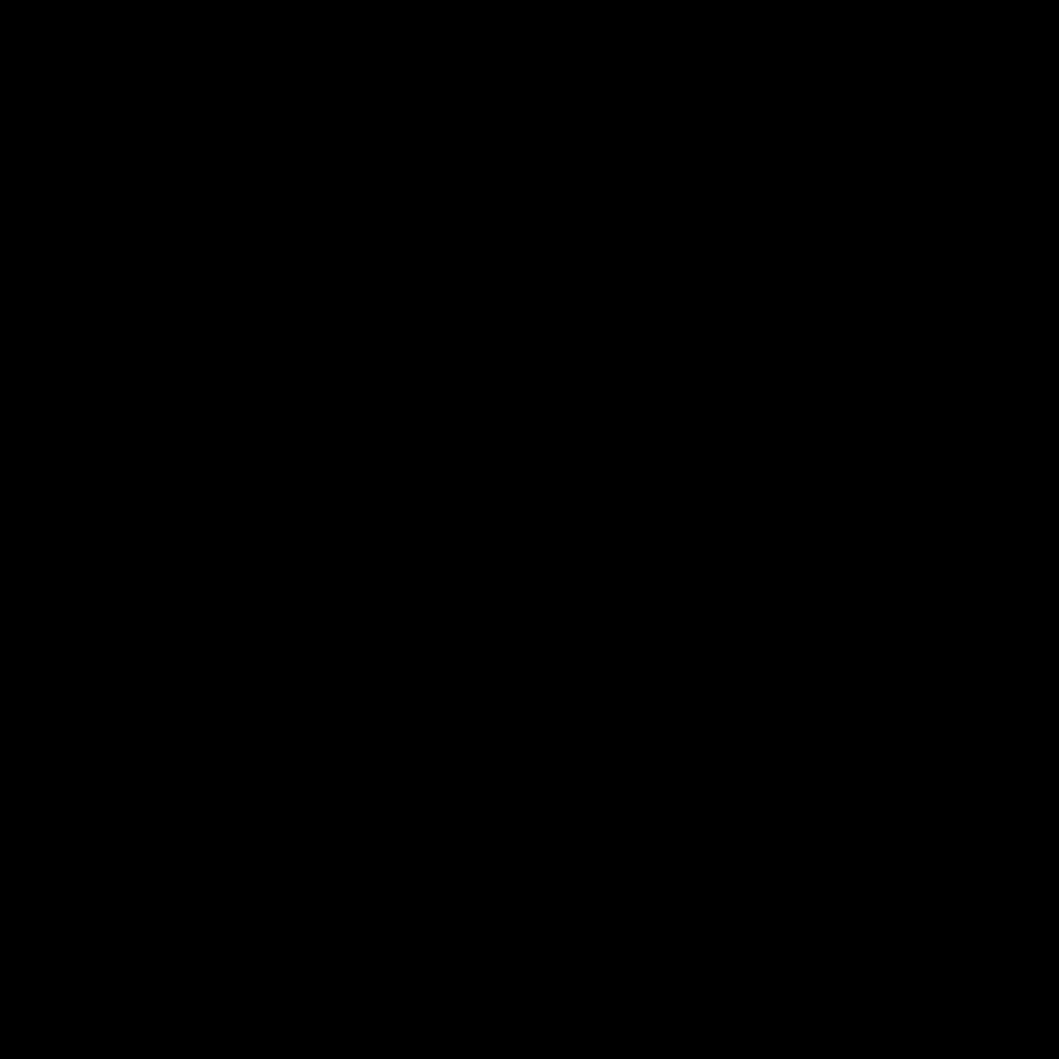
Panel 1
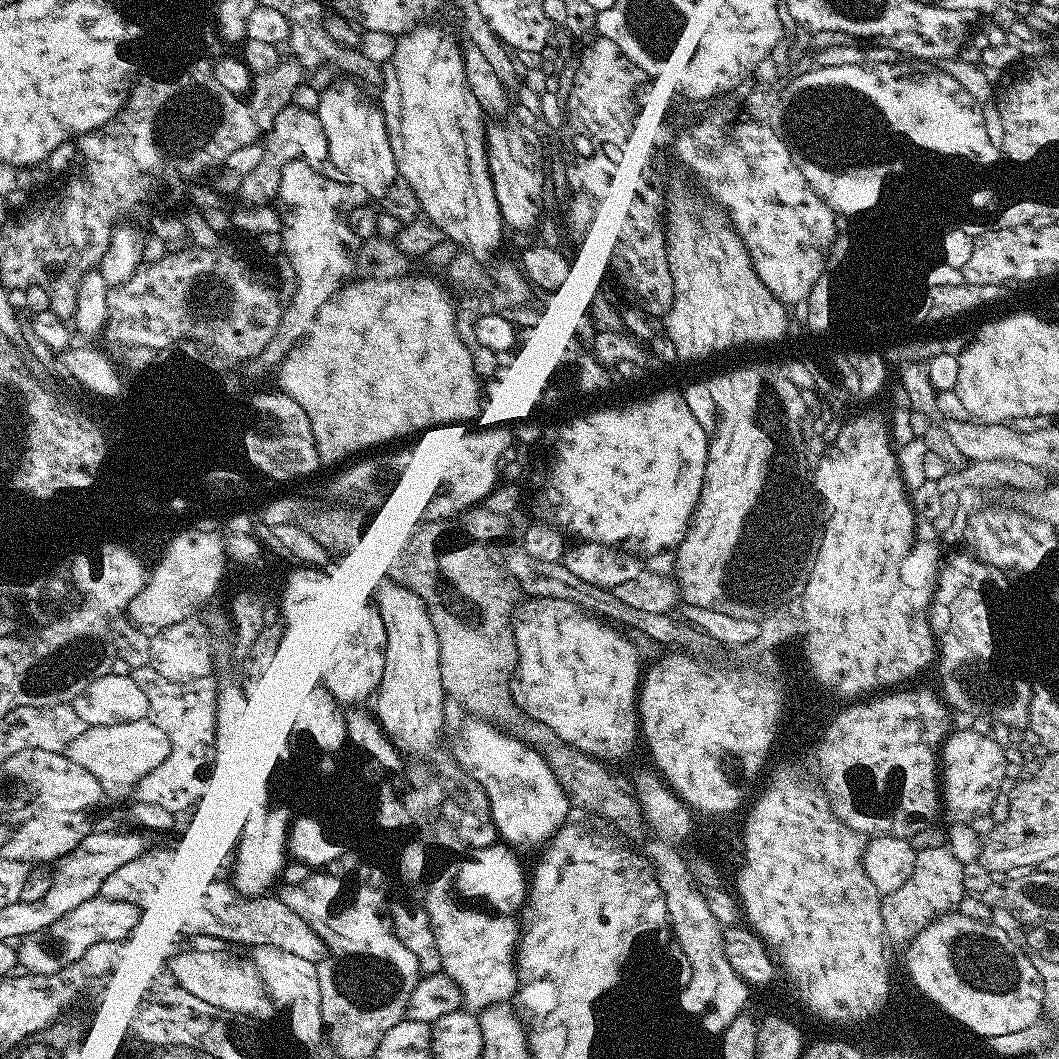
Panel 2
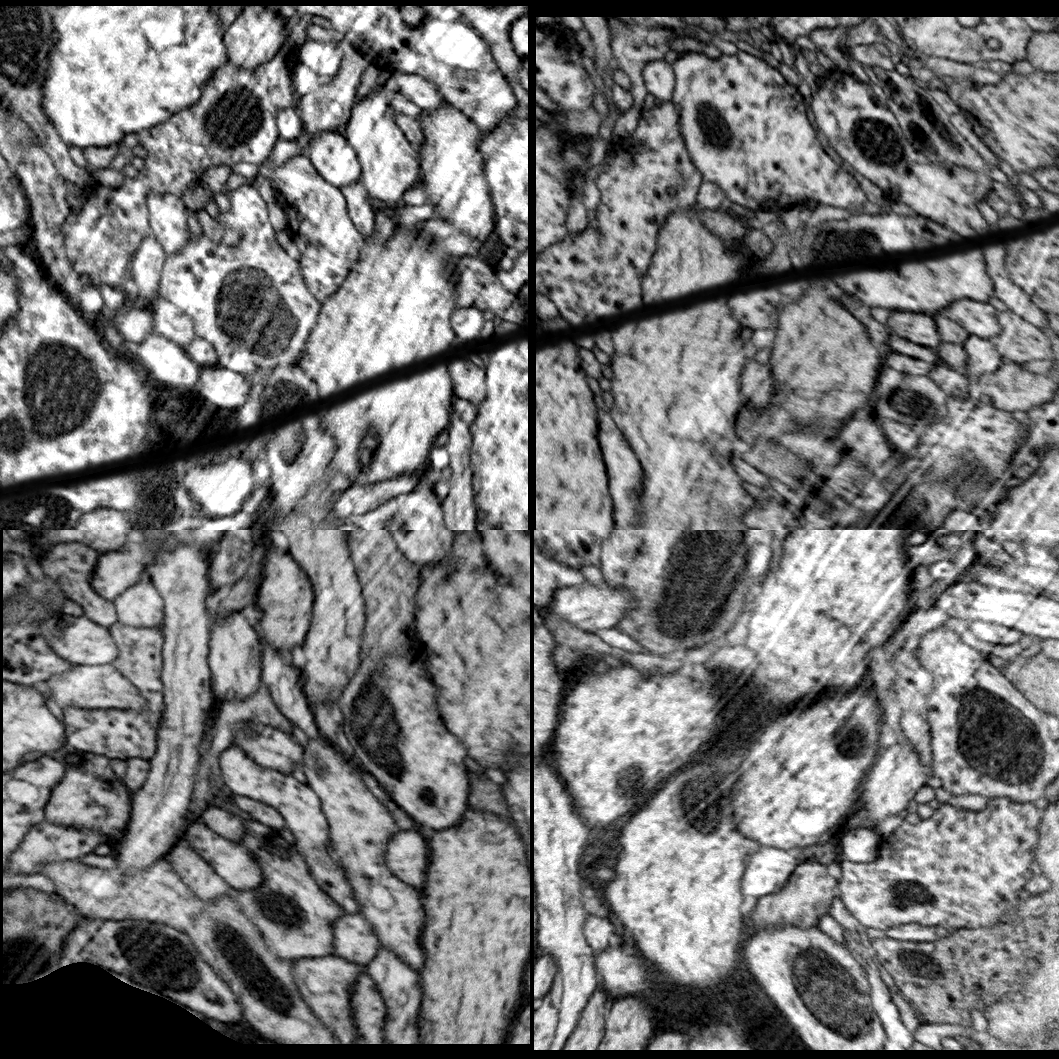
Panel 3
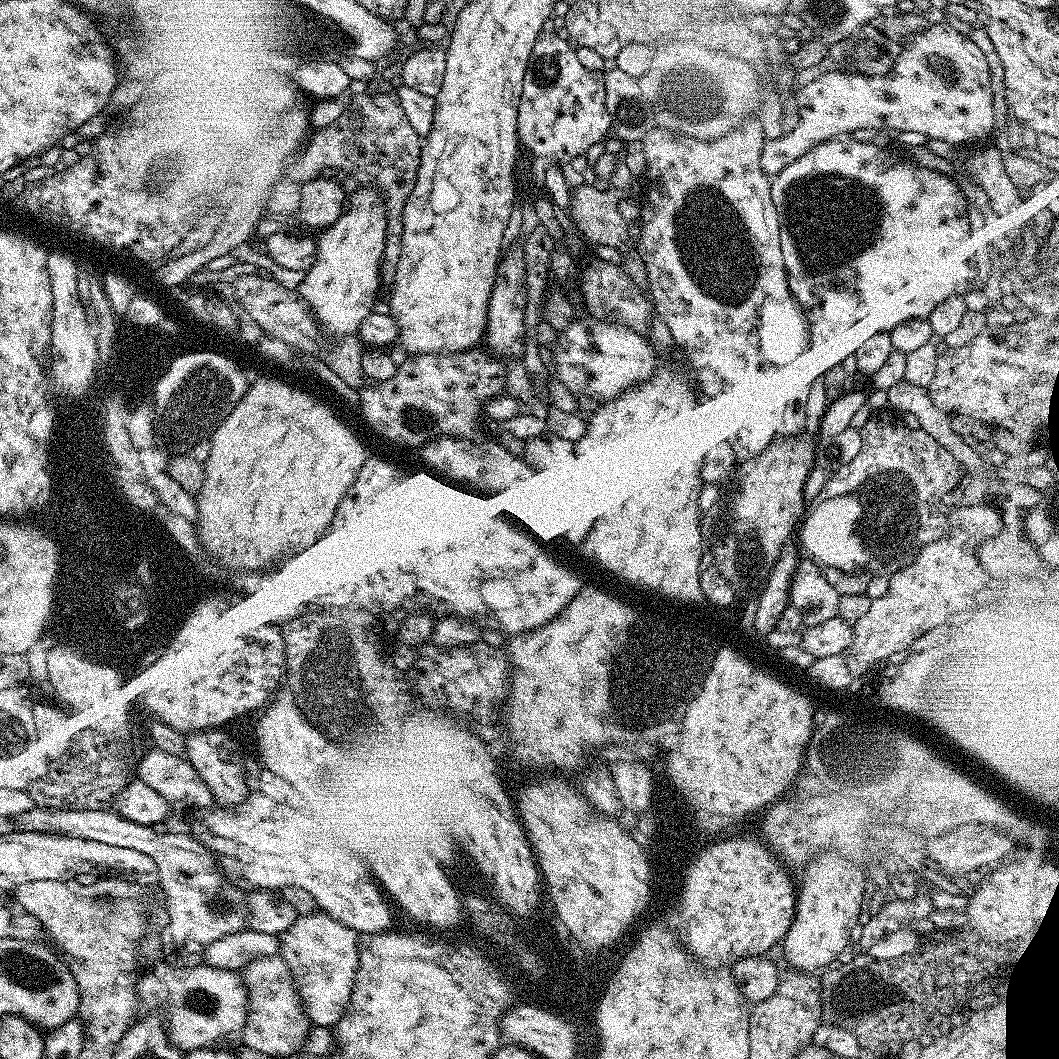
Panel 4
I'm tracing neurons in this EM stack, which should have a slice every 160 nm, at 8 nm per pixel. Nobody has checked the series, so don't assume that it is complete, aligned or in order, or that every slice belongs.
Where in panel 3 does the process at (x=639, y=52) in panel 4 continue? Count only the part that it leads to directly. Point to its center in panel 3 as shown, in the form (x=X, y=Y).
(x=661, y=79)

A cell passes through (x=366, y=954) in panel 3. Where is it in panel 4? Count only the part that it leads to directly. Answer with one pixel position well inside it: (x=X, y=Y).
(x=234, y=951)

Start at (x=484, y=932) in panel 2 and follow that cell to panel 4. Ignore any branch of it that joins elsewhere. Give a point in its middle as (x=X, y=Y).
(x=321, y=951)

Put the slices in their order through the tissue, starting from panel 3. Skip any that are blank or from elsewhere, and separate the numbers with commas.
3, 2, 4

